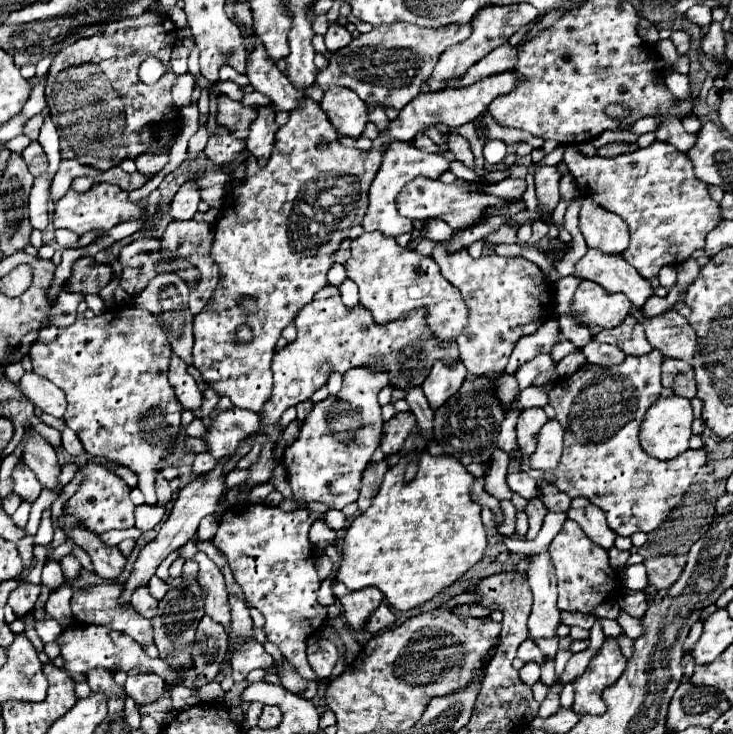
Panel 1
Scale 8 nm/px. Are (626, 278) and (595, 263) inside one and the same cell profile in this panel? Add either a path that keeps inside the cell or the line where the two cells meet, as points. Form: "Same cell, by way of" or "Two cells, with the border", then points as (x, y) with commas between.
Same cell, by way of (611, 266)

